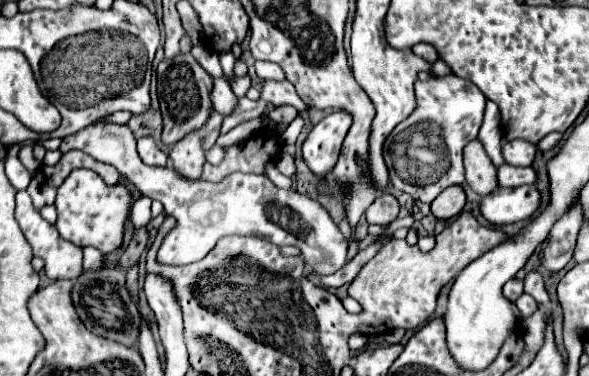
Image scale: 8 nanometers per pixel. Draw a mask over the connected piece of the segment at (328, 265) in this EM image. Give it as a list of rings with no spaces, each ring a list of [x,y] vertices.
[[[100,122],[66,136],[60,150],[68,152],[72,148],[116,166],[138,192],[150,196],[152,200],[160,200],[164,204],[164,212],[178,220],[178,226],[160,246],[158,262],[188,264],[202,260],[216,246],[216,242],[228,234],[252,234],[266,238],[276,246],[298,246],[302,250],[302,258],[314,268],[316,274],[334,274],[348,262],[348,240],[332,222],[326,208],[292,188],[274,186],[264,174],[234,172],[222,182],[188,180],[172,166],[152,168],[144,164],[136,152],[136,138],[128,126],[106,126]]]

